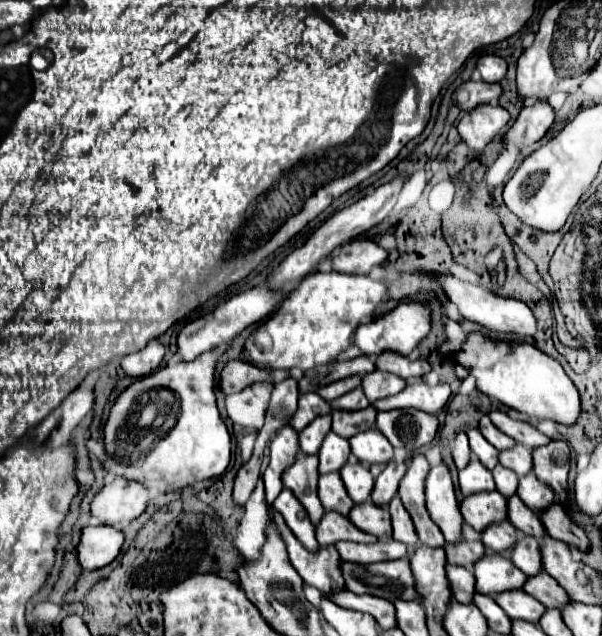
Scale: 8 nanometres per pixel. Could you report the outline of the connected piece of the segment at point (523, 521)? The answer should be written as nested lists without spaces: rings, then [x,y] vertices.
[[[517,494],[507,498],[507,518],[523,534],[529,534],[535,538],[541,538],[545,534],[545,528],[543,528],[539,516],[535,512],[531,512],[529,508],[525,508],[525,504],[521,504],[521,498]]]

